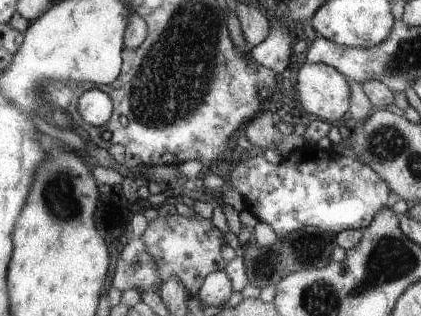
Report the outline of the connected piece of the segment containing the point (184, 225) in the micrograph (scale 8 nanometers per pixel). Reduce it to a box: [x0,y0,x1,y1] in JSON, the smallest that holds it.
[142,215,228,295]

